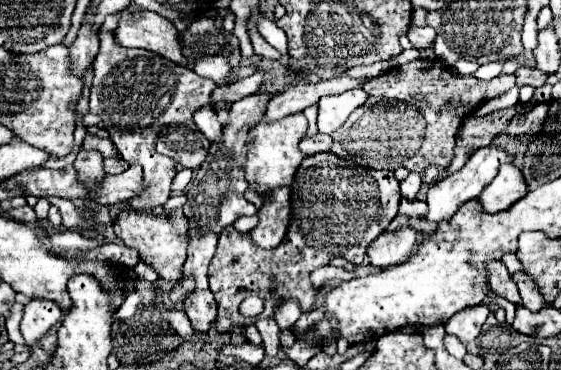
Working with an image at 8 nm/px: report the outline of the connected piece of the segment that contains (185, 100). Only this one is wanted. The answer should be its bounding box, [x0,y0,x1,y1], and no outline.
[90,31,216,209]

